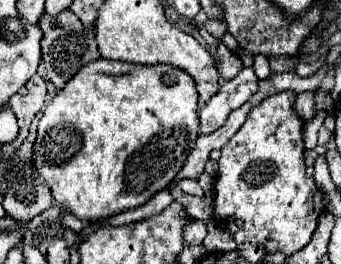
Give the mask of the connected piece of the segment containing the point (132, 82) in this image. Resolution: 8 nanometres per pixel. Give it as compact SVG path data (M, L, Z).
M97 59L89 65L85 65L85 69L81 69L77 73L77 77L73 77L73 81L69 81L69 85L65 85L65 89L61 89L53 97L53 101L45 107L43 117L39 119L37 141L35 141L35 147L33 147L33 165L39 171L39 175L45 177L47 185L51 187L55 203L65 207L67 211L71 211L79 219L105 219L105 217L123 213L127 209L139 207L145 201L149 201L155 193L165 189L169 185L169 181L181 171L181 165L185 165L187 155L191 153L191 149L195 145L195 139L199 137L197 97L199 95L197 95L193 77L189 73L185 73L183 69L177 69L173 65L135 65L135 63Z

